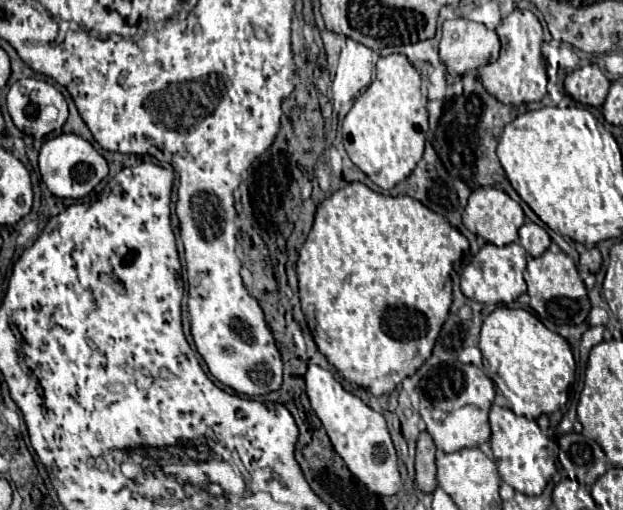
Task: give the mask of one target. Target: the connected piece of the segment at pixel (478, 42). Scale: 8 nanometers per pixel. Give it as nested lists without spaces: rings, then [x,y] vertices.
[[[461,17],[451,19],[443,23],[439,55],[449,75],[463,75],[469,69],[497,61],[499,37],[481,23]]]

